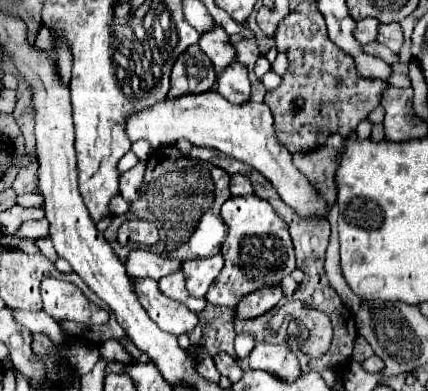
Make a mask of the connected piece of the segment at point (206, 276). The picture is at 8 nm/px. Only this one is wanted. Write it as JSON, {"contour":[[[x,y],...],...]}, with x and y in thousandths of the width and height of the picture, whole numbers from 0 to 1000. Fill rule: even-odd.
{"contour":[[[500,652],[491,662],[472,668],[430,668],[425,688],[435,703],[435,739],[449,760],[472,765],[491,734],[491,724],[509,708],[514,688],[523,678],[519,652]]]}

